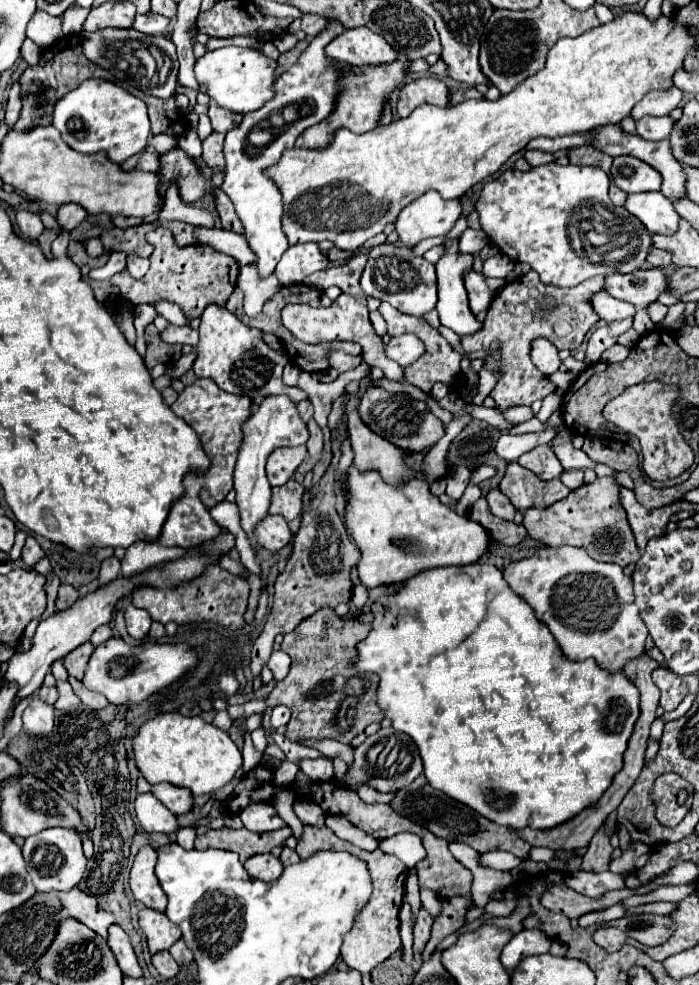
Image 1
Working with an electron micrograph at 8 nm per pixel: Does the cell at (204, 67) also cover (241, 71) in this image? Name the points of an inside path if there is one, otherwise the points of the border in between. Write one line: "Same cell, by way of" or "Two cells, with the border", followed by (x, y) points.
Same cell, by way of (223, 80)

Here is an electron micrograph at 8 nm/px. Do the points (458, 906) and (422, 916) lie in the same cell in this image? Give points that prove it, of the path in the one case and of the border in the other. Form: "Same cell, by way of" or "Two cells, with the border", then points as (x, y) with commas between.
Two cells, with the border (423, 951), (423, 949), (425, 949), (425, 945), (427, 945), (427, 943), (429, 942), (431, 929), (434, 923), (434, 918)

